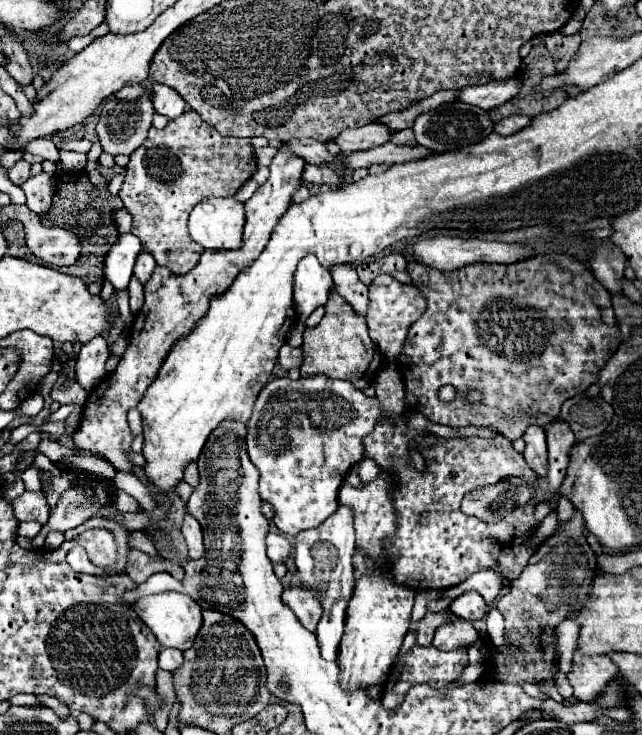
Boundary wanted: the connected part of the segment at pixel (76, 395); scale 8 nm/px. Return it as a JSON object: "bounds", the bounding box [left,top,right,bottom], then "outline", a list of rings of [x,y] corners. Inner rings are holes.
{"bounds":[50,381,88,405],"outline":[[[74,381],[74,383],[68,383],[68,385],[54,385],[52,391],[50,391],[50,397],[54,401],[58,401],[60,405],[64,403],[86,403],[88,399],[88,393]]]}

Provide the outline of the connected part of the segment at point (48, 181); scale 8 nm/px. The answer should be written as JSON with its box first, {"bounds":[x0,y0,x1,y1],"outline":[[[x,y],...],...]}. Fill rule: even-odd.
{"bounds":[22,173,54,215],"outline":[[[50,173],[34,175],[26,181],[22,191],[26,193],[26,205],[34,213],[46,215],[50,211],[52,195],[54,195],[54,175],[50,175]]]}

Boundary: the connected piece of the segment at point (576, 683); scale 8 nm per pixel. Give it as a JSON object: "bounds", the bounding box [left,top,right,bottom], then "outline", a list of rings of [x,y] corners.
{"bounds":[568,649,618,701],"outline":[[[576,649],[572,657],[572,671],[568,673],[568,681],[574,687],[574,697],[580,701],[592,701],[604,691],[616,671],[618,669],[608,655],[584,655]]]}

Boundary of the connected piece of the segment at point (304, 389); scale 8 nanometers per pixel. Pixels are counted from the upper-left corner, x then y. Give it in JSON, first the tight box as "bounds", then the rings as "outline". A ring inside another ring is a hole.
{"bounds":[246,375,380,537],"outline":[[[324,375],[292,381],[288,377],[272,379],[258,395],[248,425],[246,449],[250,461],[260,471],[260,497],[274,507],[272,523],[284,533],[294,537],[304,529],[322,525],[338,509],[338,489],[348,477],[352,465],[364,457],[362,439],[372,433],[380,417],[376,397],[366,397],[354,389],[352,383],[330,379]]]}

